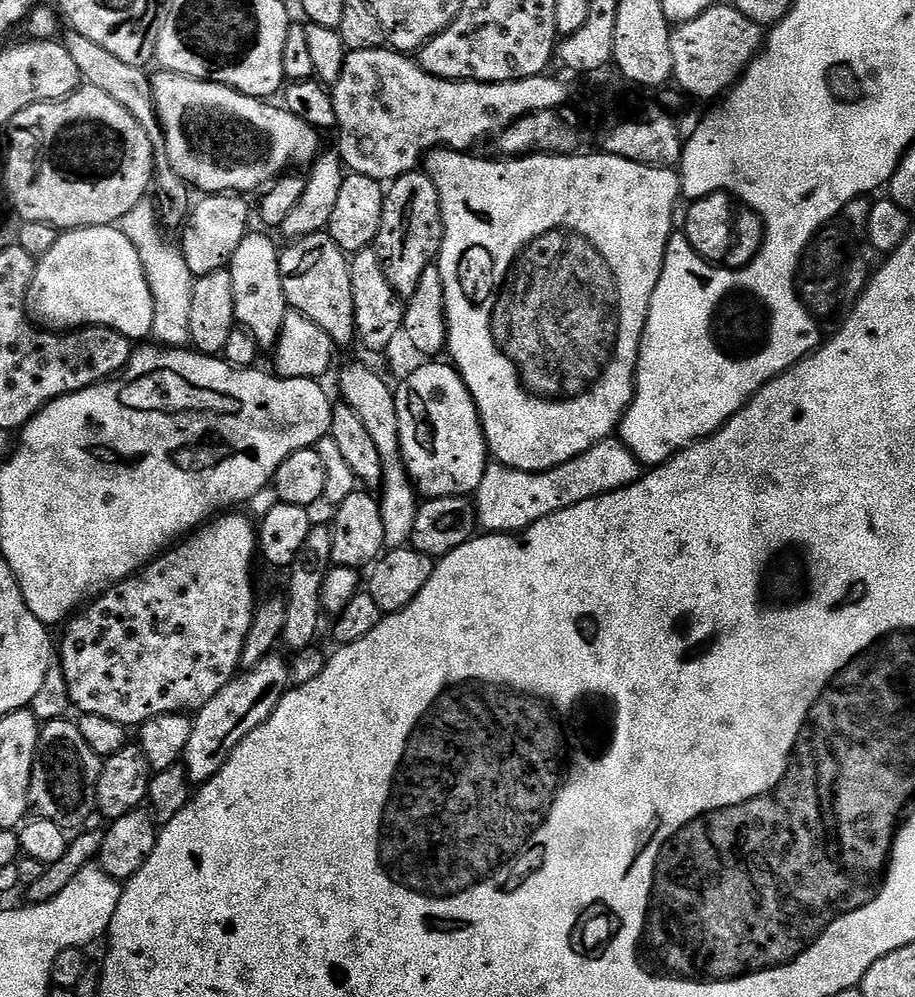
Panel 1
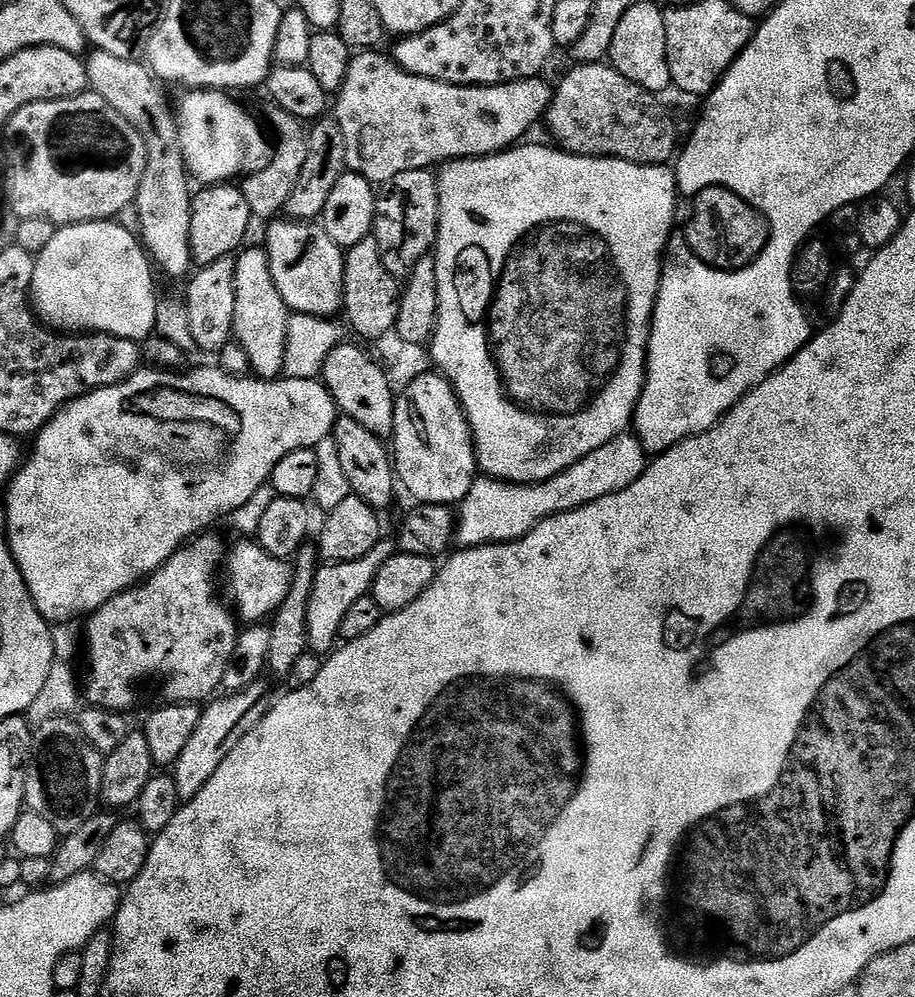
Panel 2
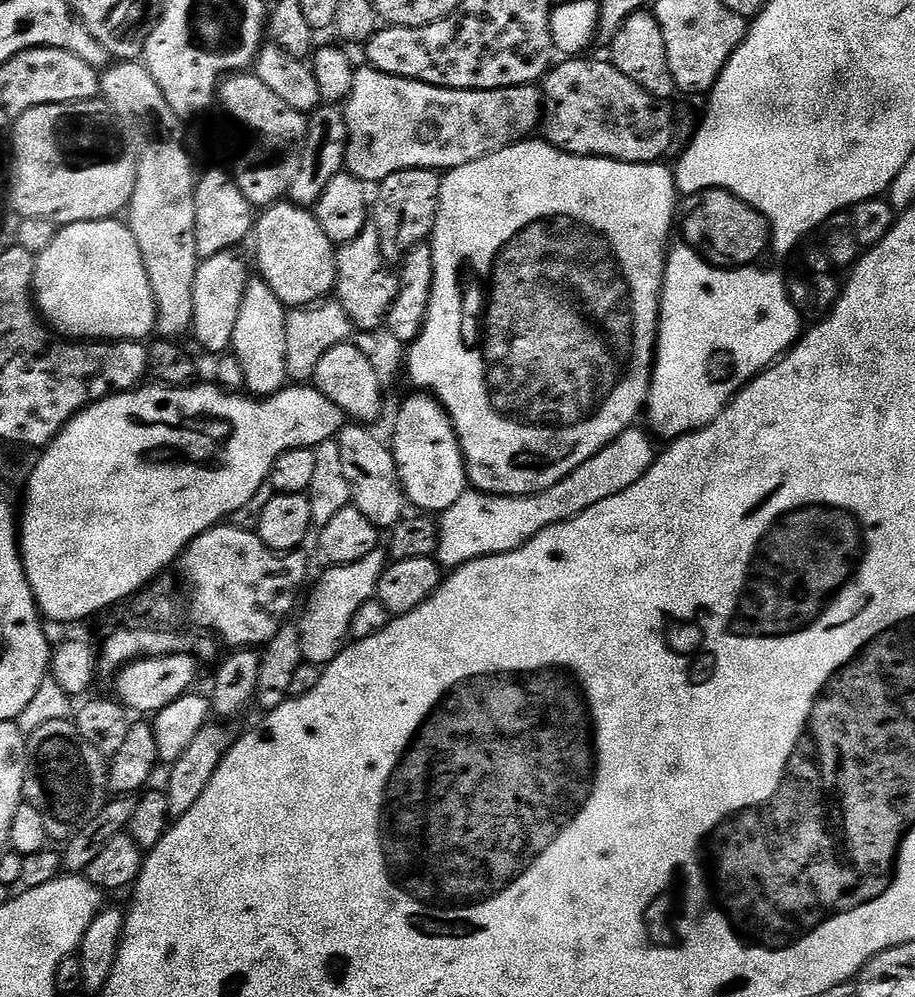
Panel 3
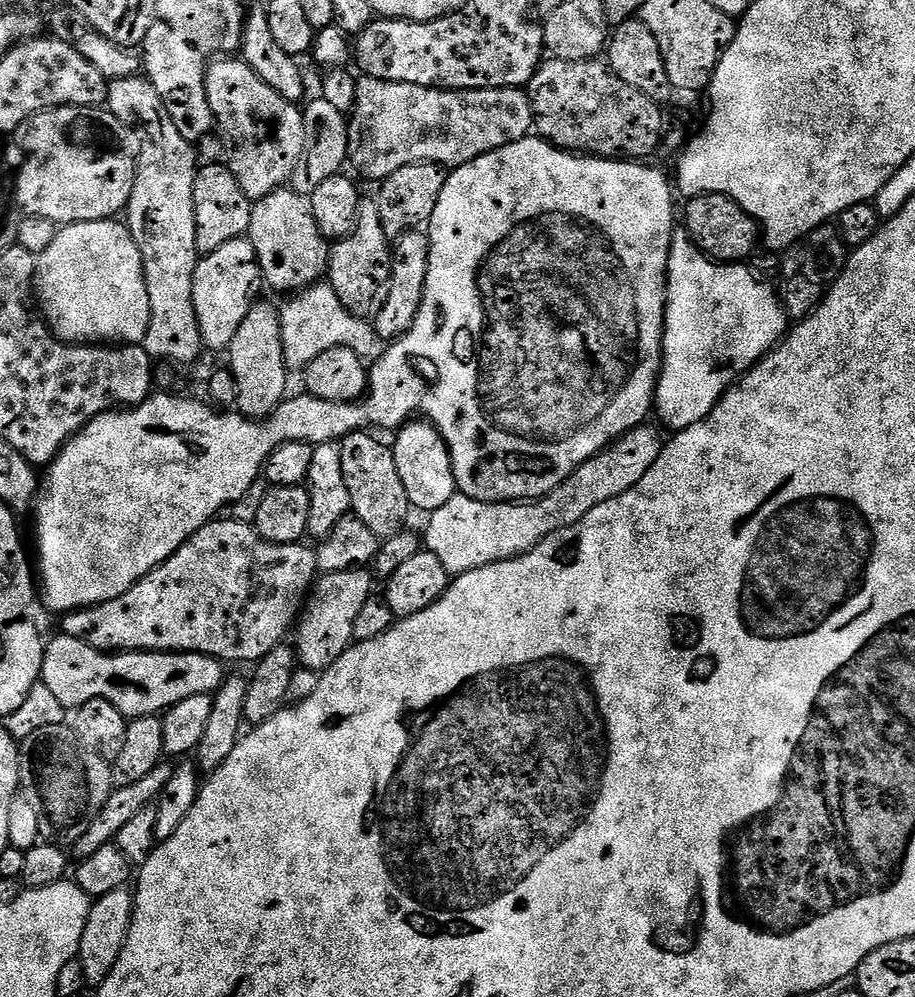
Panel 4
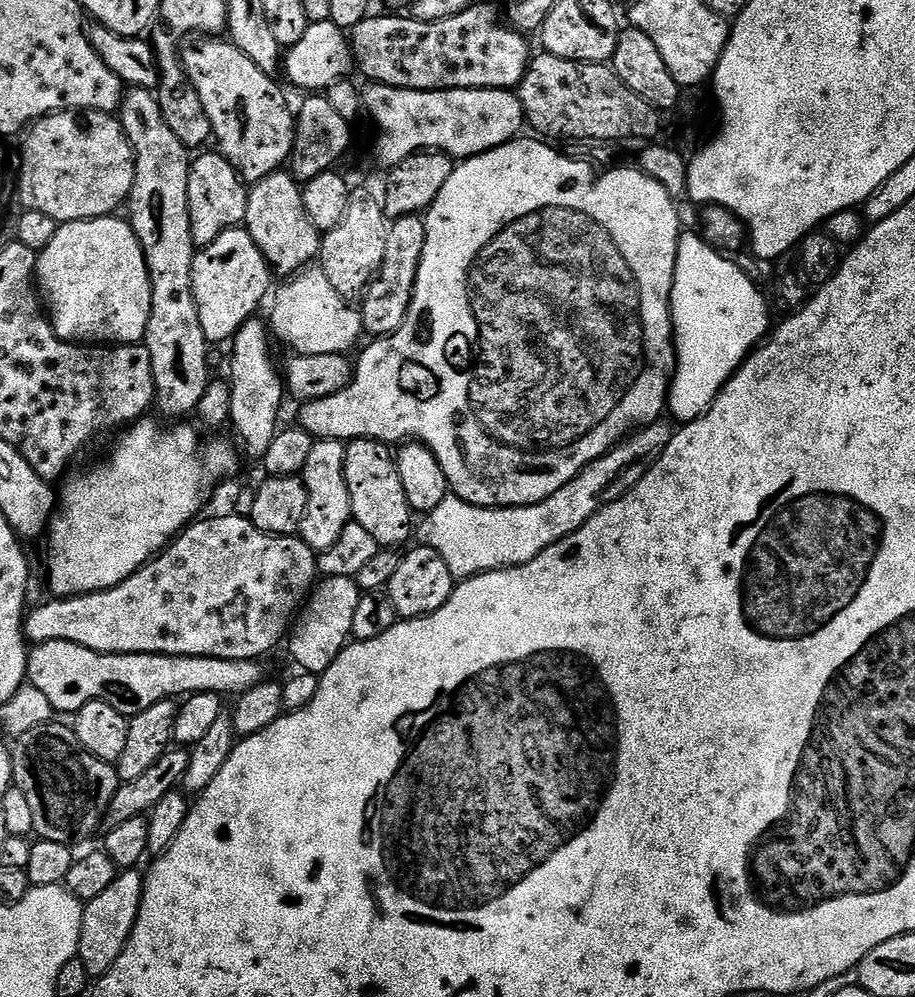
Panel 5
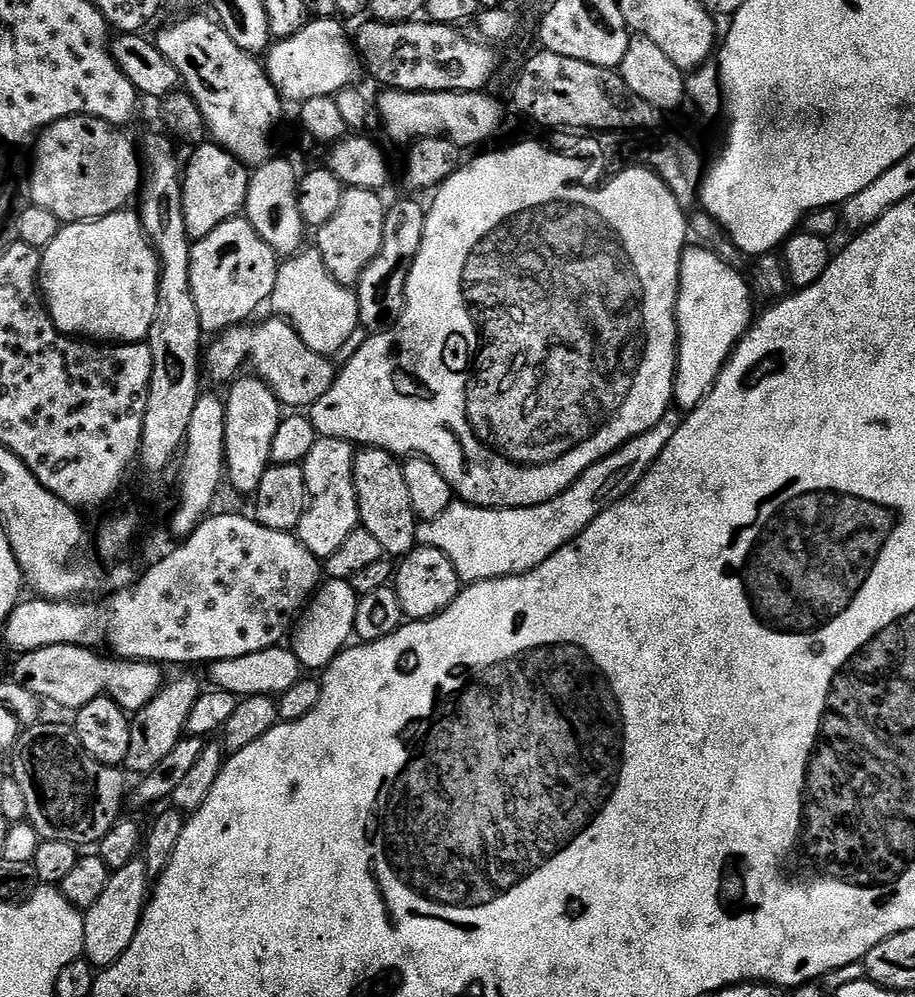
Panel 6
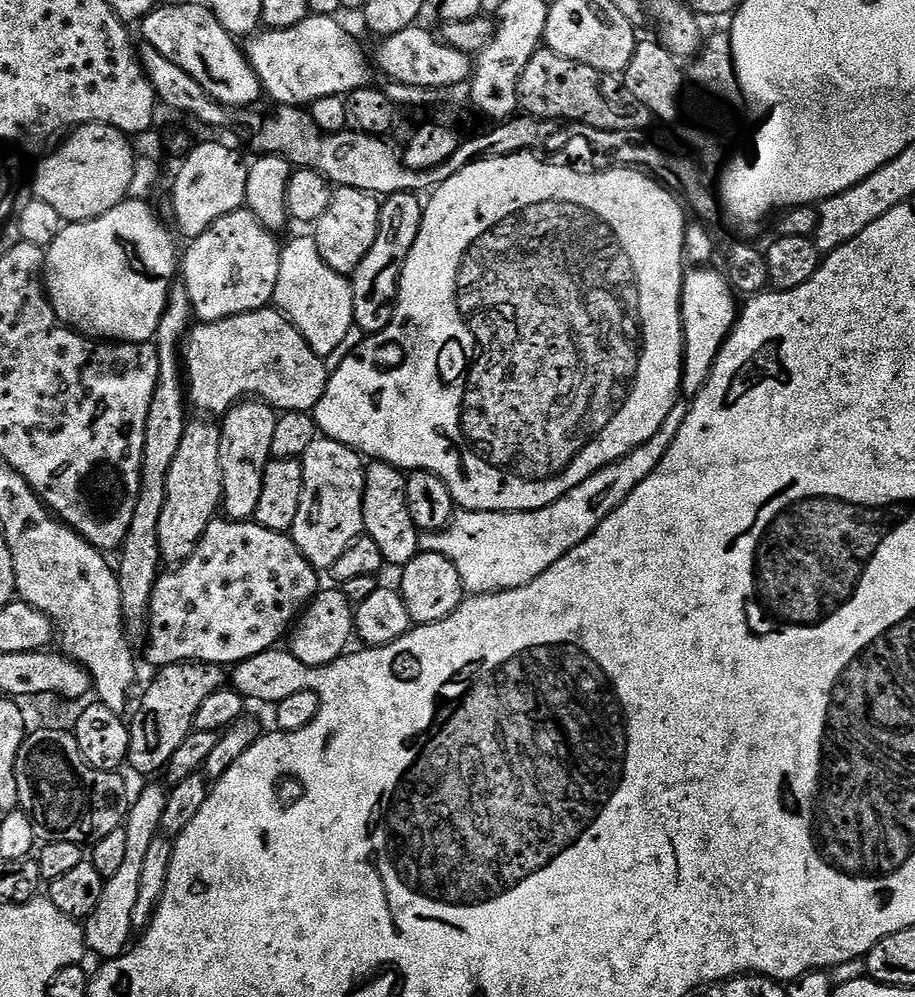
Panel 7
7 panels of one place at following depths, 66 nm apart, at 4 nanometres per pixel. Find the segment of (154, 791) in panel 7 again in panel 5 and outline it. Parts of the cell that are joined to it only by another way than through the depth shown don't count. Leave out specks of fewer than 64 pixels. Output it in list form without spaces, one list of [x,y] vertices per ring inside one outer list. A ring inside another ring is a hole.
[[[136,870],[121,871],[110,882],[110,887],[98,898],[84,904],[84,917],[82,918],[82,934],[80,935],[80,950],[78,958],[82,966],[86,966],[86,974],[90,978],[104,976],[114,962],[126,950],[126,942],[136,925],[138,910],[142,906],[144,893],[144,876]]]

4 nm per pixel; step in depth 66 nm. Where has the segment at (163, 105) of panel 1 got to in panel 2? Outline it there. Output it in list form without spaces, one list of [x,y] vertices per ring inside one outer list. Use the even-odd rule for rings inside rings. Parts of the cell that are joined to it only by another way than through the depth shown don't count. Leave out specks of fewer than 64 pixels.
[[[188,90],[180,105],[175,105],[176,129],[180,132],[180,149],[189,177],[204,186],[226,184],[237,178],[261,172],[274,151],[260,124],[224,90]]]

